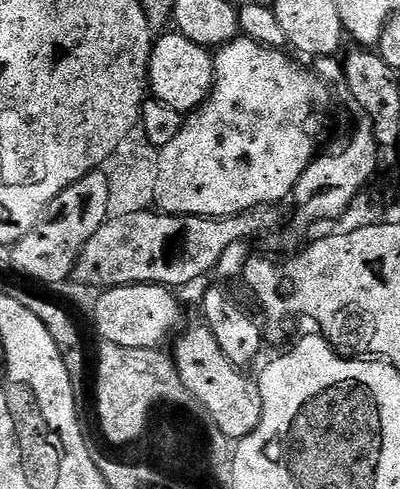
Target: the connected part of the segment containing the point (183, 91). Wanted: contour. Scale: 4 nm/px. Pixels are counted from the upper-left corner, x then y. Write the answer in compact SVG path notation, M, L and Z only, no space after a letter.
M168 30L152 45L152 57L148 63L148 87L155 99L161 100L166 106L174 106L174 110L189 113L212 93L212 83L216 77L216 62L213 53L200 44L190 42L181 32Z

